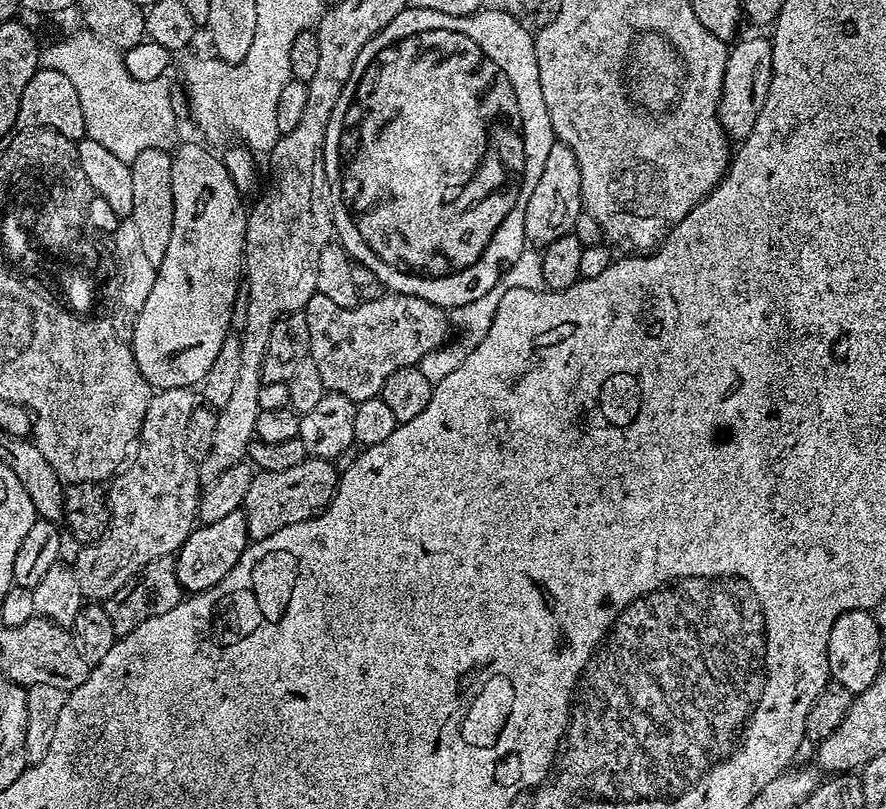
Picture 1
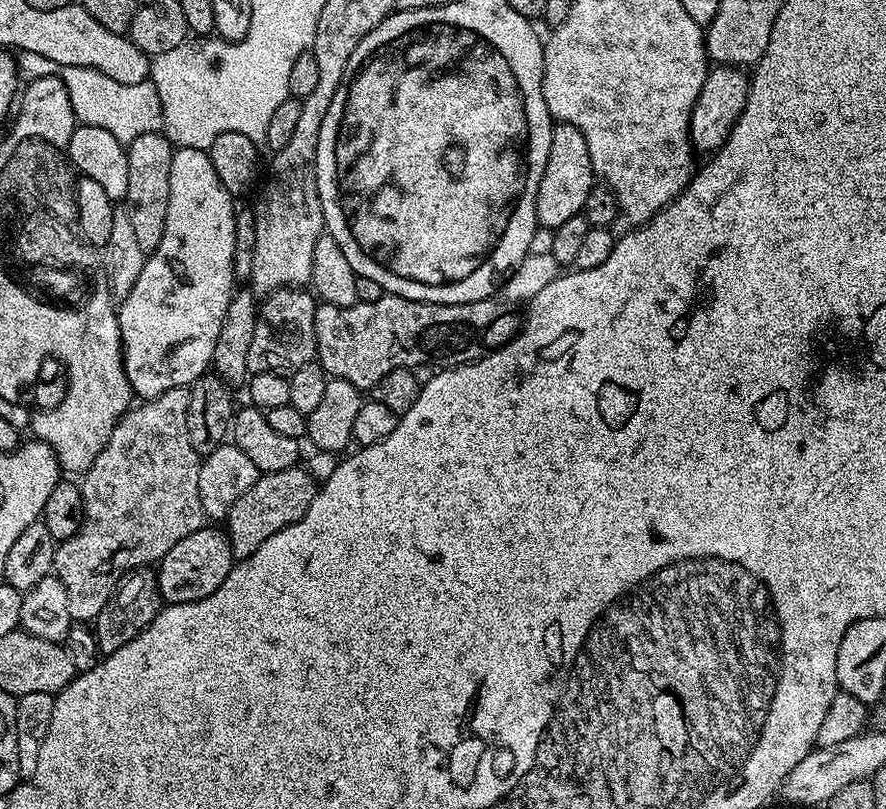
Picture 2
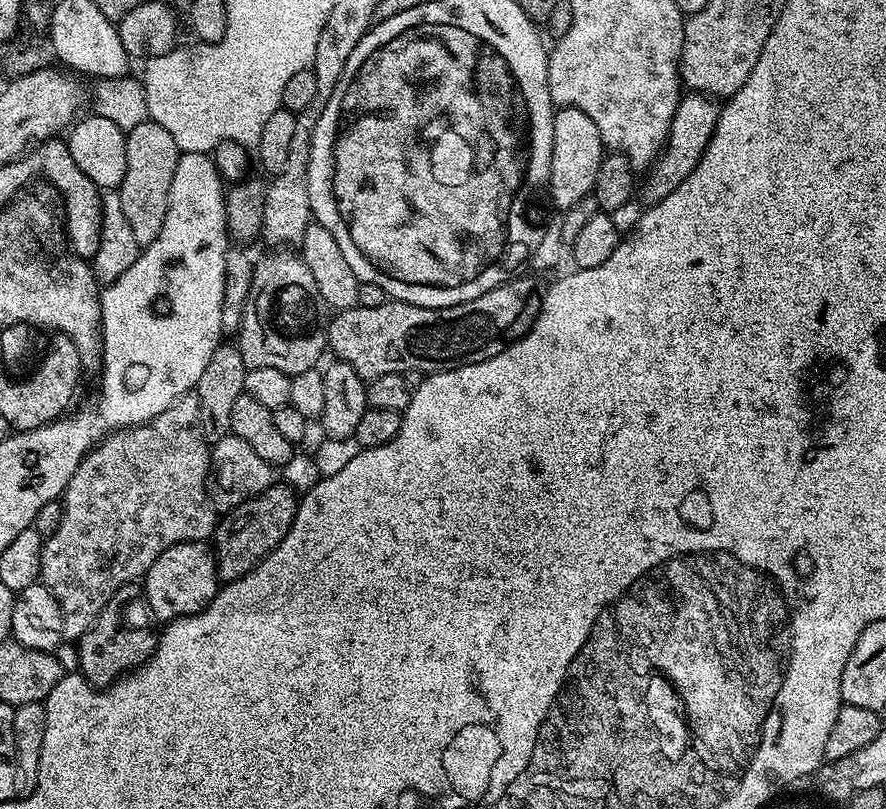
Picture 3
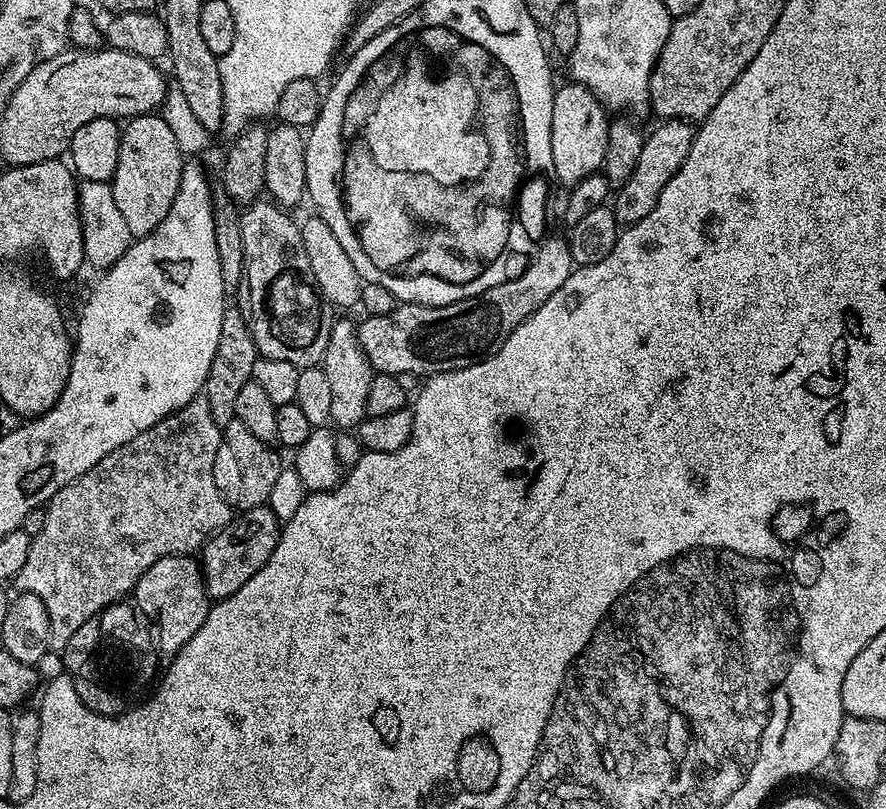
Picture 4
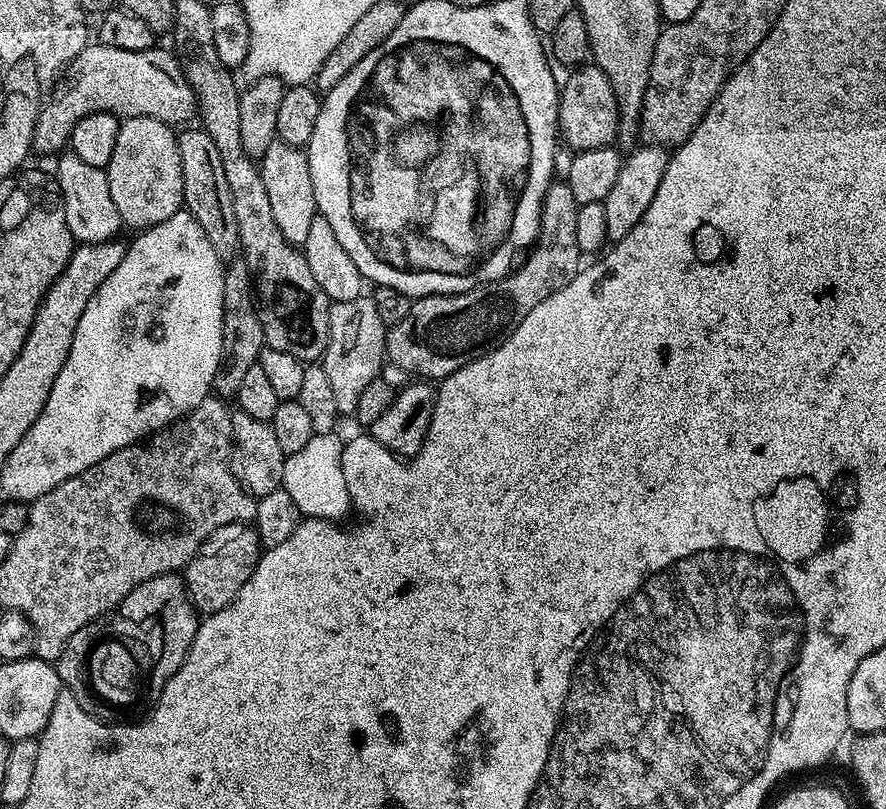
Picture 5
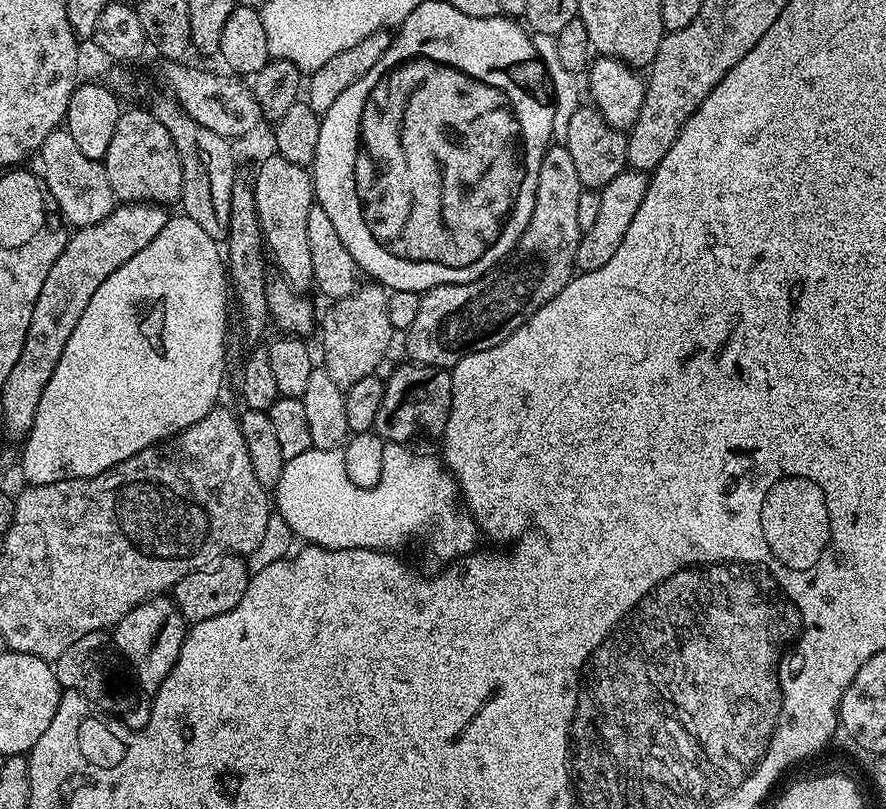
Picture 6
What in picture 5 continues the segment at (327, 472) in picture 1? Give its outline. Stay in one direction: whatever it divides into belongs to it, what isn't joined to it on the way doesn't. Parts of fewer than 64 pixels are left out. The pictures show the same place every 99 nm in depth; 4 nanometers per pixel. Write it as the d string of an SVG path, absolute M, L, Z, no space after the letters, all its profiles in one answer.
M251 523L227 524L218 530L196 552L196 557L182 569L184 585L188 588L197 613L213 616L238 598L238 590L246 586L246 578L254 574L262 555L260 536Z

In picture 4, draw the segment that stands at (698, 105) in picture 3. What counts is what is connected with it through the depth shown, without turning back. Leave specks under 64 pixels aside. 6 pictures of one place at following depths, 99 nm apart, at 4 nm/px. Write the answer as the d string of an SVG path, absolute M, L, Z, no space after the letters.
M664 120L652 133L649 131L645 135L642 155L638 157L638 162L634 166L634 174L630 174L625 184L619 185L617 192L620 193L617 194L616 201L614 196L610 204L621 225L627 226L638 222L646 218L650 210L654 210L658 194L662 194L662 186L666 186L666 182L670 182L674 174L678 174L682 162L686 162L686 154L690 154L693 135L693 125L686 120Z

